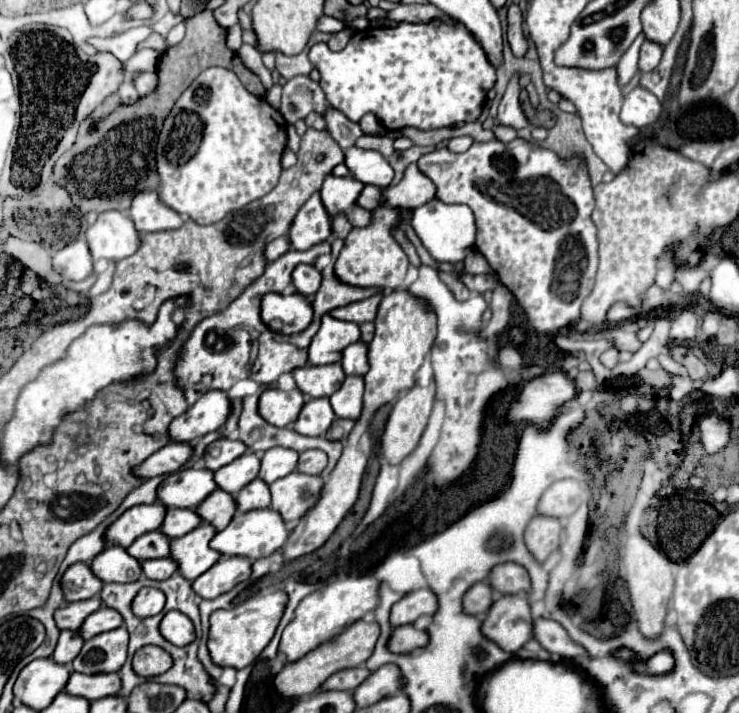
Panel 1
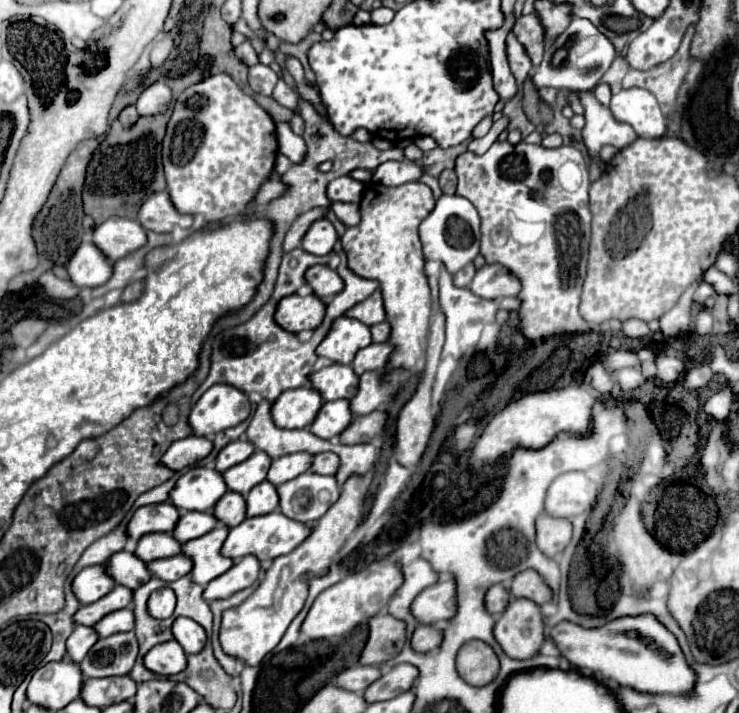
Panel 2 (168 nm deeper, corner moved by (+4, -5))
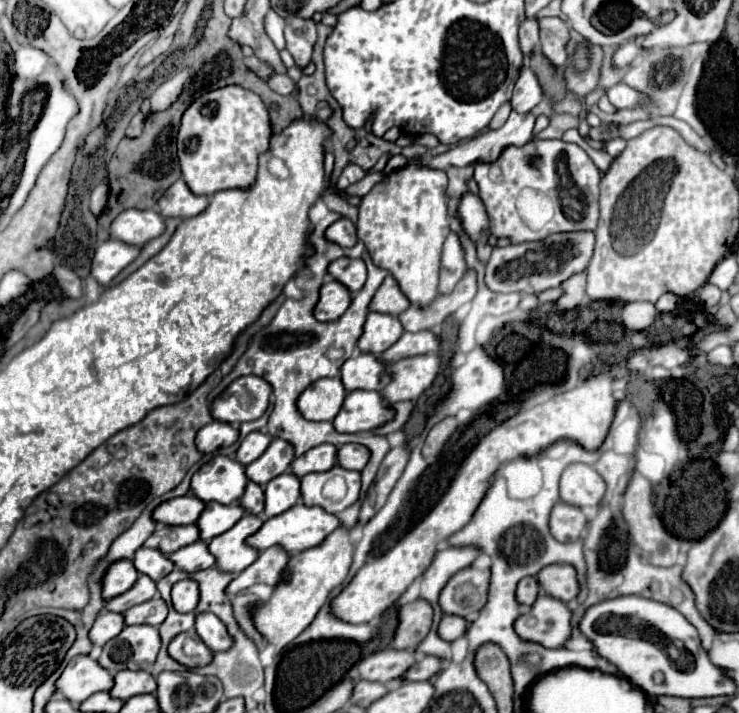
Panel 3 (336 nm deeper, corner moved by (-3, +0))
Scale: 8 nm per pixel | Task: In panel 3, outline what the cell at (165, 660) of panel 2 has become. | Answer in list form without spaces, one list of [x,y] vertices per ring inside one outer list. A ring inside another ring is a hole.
[[[184,631],[176,635],[168,645],[168,655],[188,669],[196,669],[212,661],[212,651],[206,649],[196,631]]]

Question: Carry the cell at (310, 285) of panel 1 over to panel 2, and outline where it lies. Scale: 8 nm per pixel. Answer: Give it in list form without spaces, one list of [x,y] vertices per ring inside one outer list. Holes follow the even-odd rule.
[[[321,264],[309,268],[307,274],[305,274],[305,278],[307,278],[307,284],[313,286],[313,292],[315,292],[317,296],[321,296],[321,298],[335,296],[335,294],[339,294],[339,292],[343,290],[343,286],[345,286],[345,282],[343,282],[343,278],[337,274],[337,270],[331,270],[329,266],[321,266]]]

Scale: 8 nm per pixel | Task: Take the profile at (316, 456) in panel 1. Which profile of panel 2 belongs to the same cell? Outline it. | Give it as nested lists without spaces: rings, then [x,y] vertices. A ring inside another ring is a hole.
[[[335,452],[315,454],[311,470],[317,472],[317,474],[337,474],[337,470],[339,470],[339,456]]]

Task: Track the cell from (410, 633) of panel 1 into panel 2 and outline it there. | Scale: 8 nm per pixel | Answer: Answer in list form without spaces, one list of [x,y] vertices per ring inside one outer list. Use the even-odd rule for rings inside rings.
[[[419,626],[411,638],[411,646],[417,652],[431,652],[439,648],[439,642],[443,642],[443,630],[433,626]]]

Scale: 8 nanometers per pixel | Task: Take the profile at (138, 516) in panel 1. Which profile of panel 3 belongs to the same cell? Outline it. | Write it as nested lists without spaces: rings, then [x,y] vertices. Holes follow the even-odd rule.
[[[182,495],[160,503],[154,509],[152,519],[164,525],[190,525],[198,519],[198,513],[202,513],[202,501],[194,495]]]

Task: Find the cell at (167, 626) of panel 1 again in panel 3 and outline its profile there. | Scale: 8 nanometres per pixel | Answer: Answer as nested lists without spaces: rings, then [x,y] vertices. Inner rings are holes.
[[[198,613],[194,625],[196,625],[196,633],[200,635],[200,639],[208,649],[226,651],[232,645],[226,627],[218,617],[214,617],[214,613]]]

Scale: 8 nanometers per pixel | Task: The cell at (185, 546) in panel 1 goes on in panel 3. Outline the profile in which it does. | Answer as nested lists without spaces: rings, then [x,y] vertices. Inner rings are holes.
[[[246,513],[238,525],[228,529],[226,533],[214,537],[214,541],[208,543],[210,553],[216,557],[216,569],[222,573],[240,573],[246,569],[254,559],[258,557],[258,551],[248,547],[244,539],[258,531],[258,525],[262,525],[262,519],[256,515]]]

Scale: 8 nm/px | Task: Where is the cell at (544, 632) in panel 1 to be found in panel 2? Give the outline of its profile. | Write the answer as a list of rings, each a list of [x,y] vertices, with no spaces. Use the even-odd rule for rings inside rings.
[[[637,614],[637,616],[621,616],[615,618],[599,628],[583,628],[575,622],[561,622],[551,630],[551,638],[561,650],[561,656],[567,658],[577,668],[589,668],[595,676],[603,678],[605,682],[617,684],[621,688],[633,688],[645,694],[693,694],[697,674],[687,664],[677,638],[653,616],[653,614]]]

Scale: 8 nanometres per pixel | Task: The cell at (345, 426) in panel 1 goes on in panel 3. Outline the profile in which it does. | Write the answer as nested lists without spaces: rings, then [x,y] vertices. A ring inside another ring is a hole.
[[[400,401],[400,403],[394,403],[392,405],[394,409],[394,417],[390,421],[386,421],[384,425],[380,425],[378,429],[374,429],[376,435],[388,435],[392,431],[398,431],[410,417],[410,411],[412,411],[412,401]]]

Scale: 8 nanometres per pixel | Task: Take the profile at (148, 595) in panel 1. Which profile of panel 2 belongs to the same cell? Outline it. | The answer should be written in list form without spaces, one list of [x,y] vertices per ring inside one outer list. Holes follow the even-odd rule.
[[[171,588],[155,590],[149,598],[149,612],[155,618],[169,618],[175,610],[175,592]]]

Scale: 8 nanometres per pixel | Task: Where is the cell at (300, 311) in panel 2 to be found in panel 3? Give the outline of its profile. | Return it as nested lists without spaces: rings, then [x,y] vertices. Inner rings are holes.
[[[330,281],[320,287],[320,297],[314,307],[314,317],[318,321],[334,321],[348,309],[348,305],[350,305],[348,289],[338,281]]]

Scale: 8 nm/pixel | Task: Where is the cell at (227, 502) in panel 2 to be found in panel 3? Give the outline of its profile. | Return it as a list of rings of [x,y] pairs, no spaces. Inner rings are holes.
[[[252,481],[246,485],[246,493],[240,497],[238,501],[242,505],[242,509],[246,509],[248,513],[254,513],[258,515],[262,511],[262,505],[264,505],[264,493],[262,493],[262,487],[260,485],[254,485]]]

